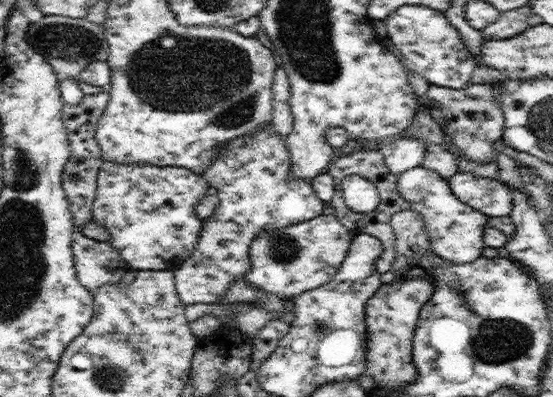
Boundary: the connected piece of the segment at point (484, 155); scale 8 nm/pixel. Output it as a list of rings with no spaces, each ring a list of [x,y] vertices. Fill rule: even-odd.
[[[470,83],[467,88],[455,89],[430,84],[424,95],[424,104],[431,116],[443,128],[443,133],[467,159],[475,163],[496,161],[494,144],[502,139],[504,112],[488,83]]]

